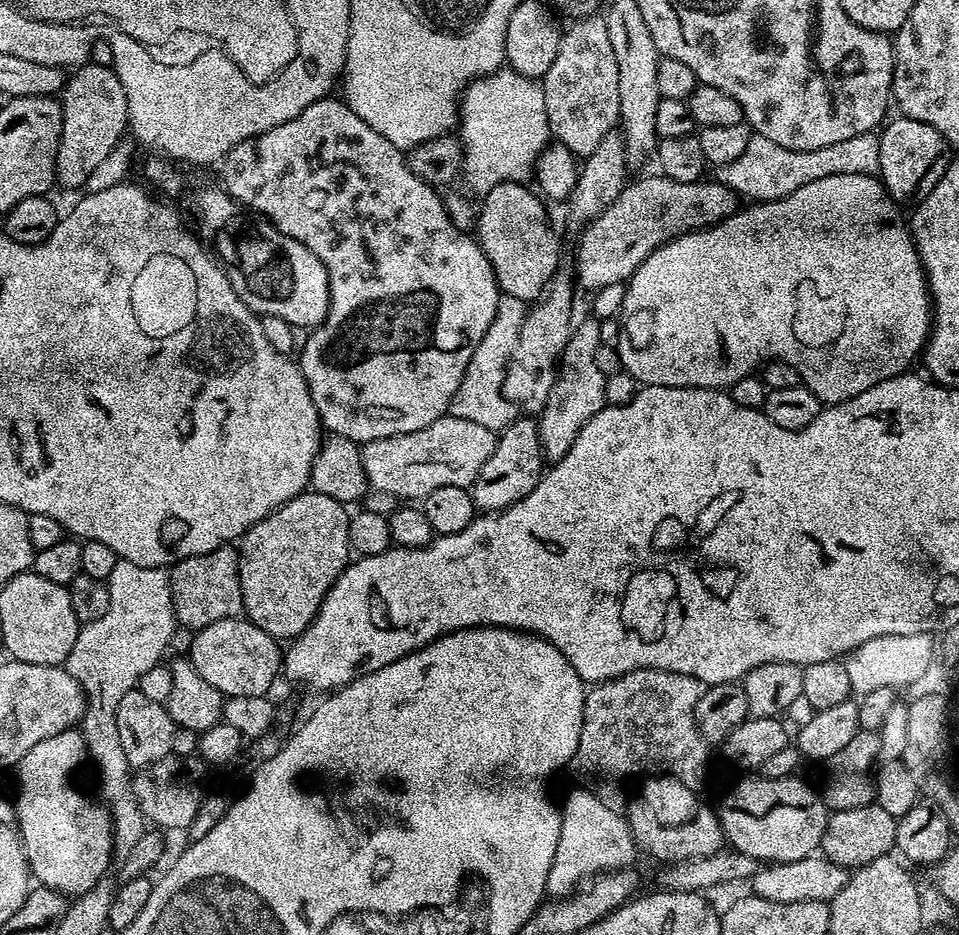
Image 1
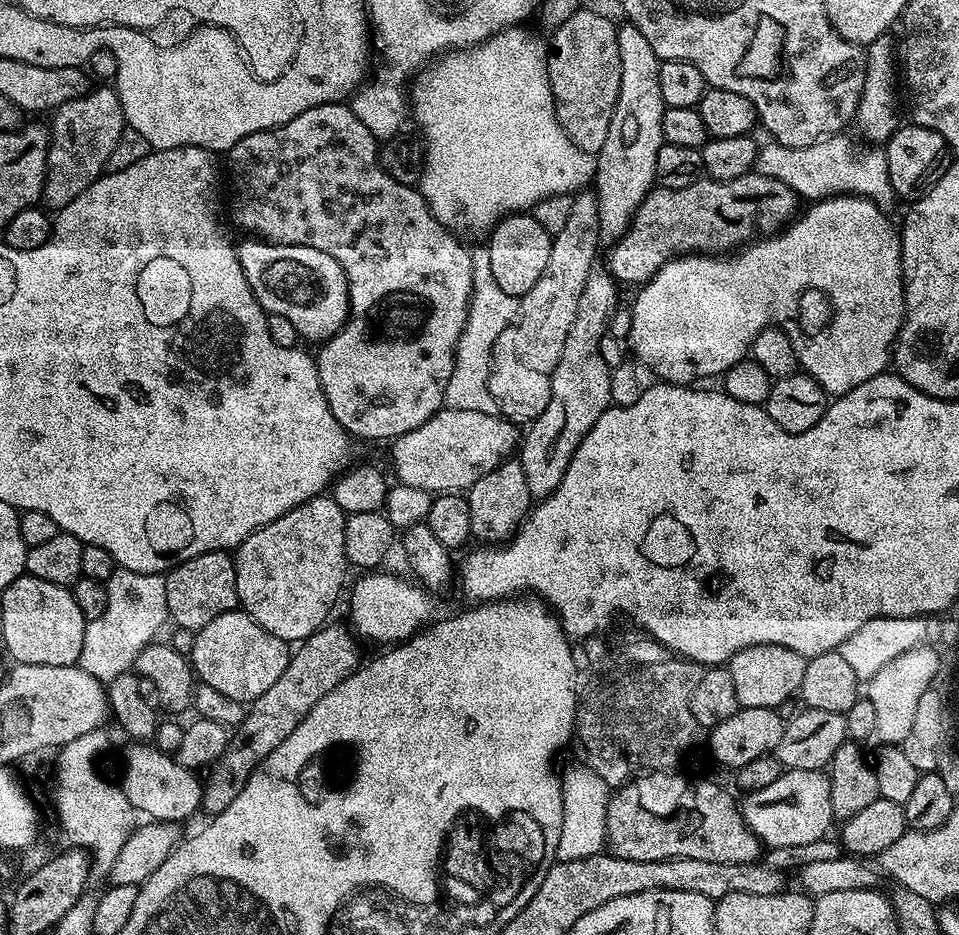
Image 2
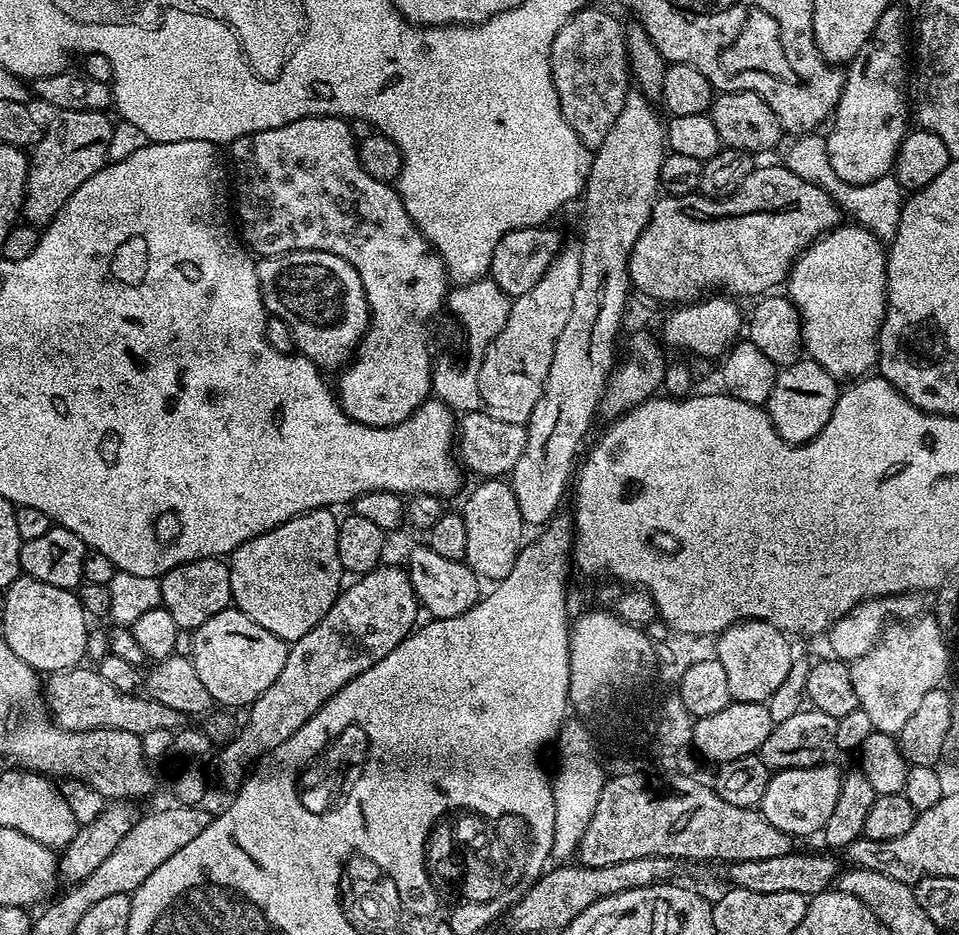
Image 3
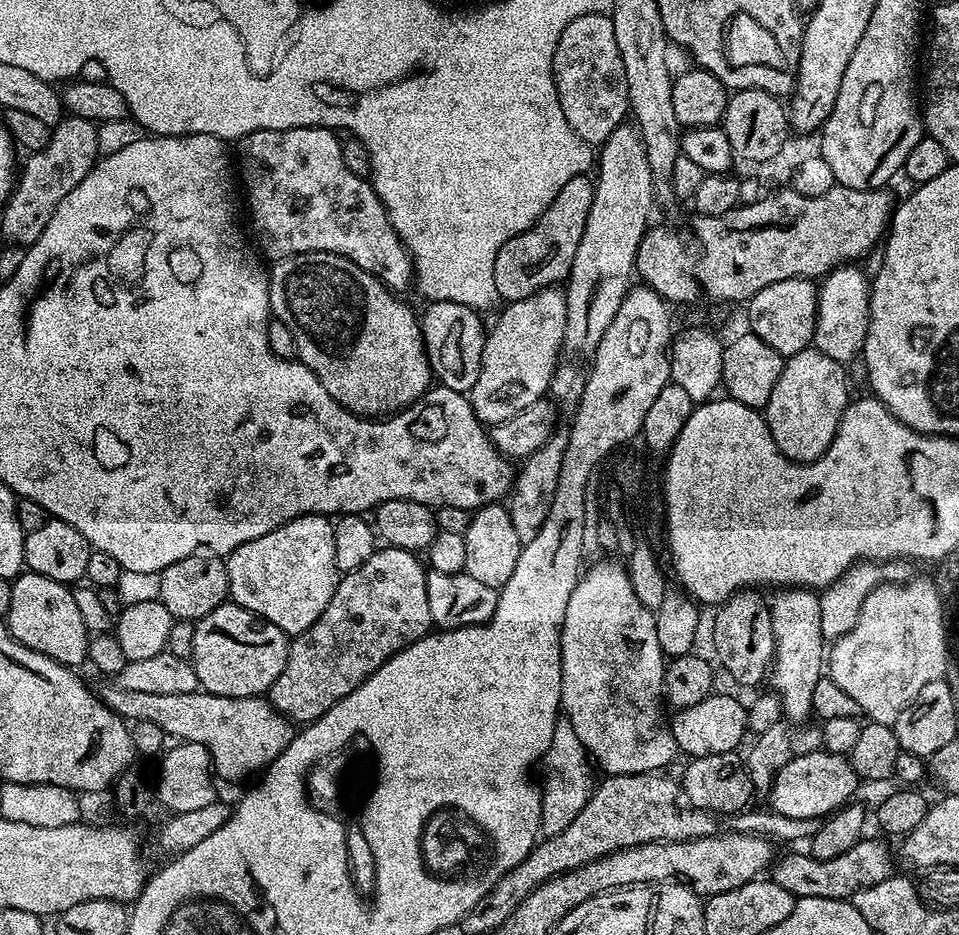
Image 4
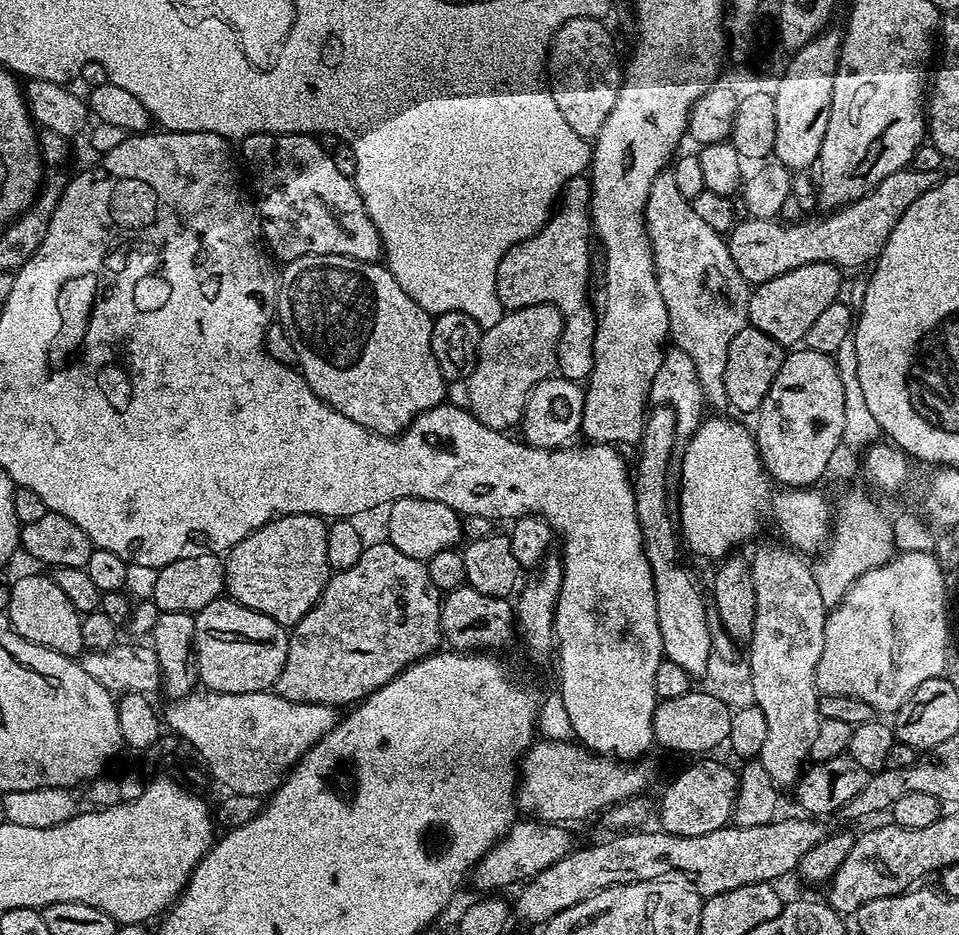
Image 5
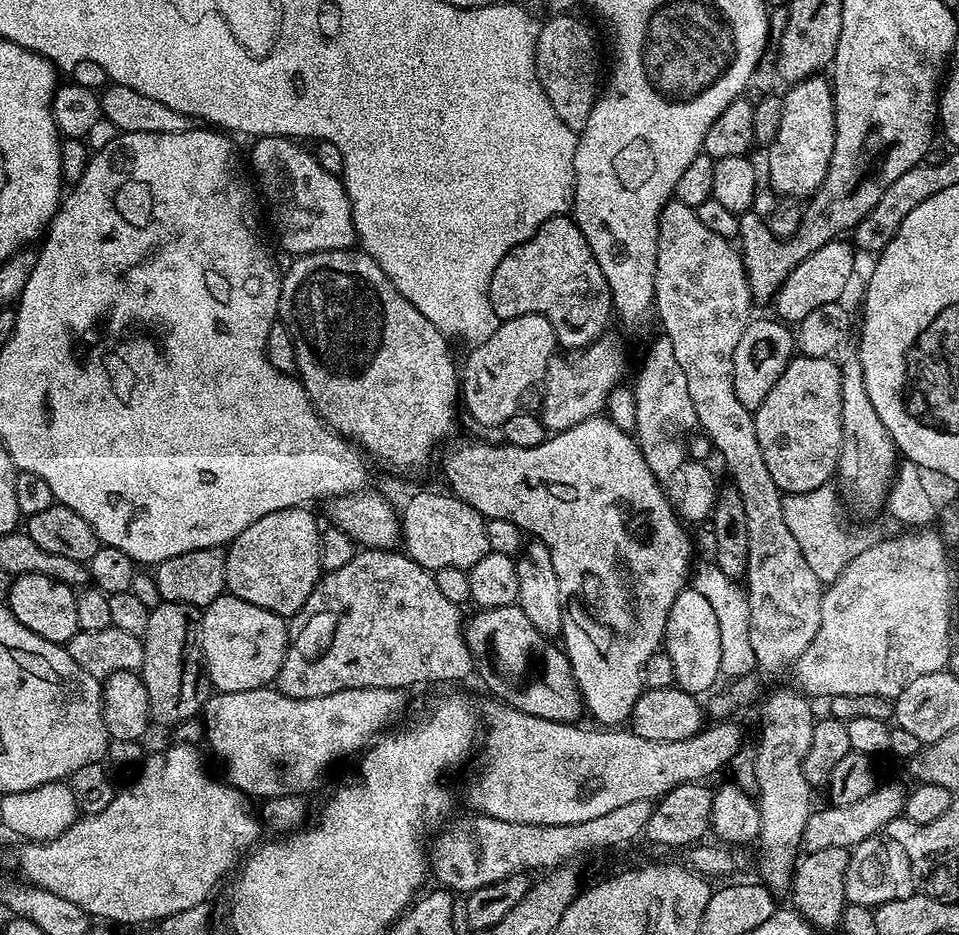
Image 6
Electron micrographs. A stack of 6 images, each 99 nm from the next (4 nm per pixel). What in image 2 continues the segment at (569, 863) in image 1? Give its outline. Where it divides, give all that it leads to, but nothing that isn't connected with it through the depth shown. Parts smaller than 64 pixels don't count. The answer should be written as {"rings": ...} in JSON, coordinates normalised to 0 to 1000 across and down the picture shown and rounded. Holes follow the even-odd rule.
{"rings":[[[612,819],[592,821],[586,826],[586,892],[580,906],[581,921],[625,916],[631,910],[634,896],[634,837]]]}

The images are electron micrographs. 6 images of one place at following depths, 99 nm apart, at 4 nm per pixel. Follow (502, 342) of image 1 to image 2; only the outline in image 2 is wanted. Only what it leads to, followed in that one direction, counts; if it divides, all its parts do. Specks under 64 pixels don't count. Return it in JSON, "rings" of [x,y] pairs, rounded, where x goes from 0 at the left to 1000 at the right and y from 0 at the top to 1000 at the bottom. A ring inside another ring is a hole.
{"rings":[[[508,264],[491,268],[492,314],[488,326],[486,349],[475,367],[474,391],[463,414],[463,435],[473,439],[491,439],[518,444],[520,436],[510,419],[510,396],[513,394],[515,366],[519,358],[534,347],[539,336],[541,320],[530,316],[515,298]]]}

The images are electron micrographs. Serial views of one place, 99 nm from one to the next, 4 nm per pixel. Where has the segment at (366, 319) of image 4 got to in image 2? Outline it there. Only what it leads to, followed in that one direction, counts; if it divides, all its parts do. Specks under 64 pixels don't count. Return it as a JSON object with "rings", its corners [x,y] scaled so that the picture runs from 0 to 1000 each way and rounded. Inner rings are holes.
{"rings":[[[259,255],[254,262],[246,265],[246,275],[250,277],[252,284],[252,293],[257,293],[257,302],[261,306],[261,310],[265,314],[265,319],[281,336],[294,336],[294,340],[298,340],[309,354],[310,360],[321,364],[330,364],[328,366],[337,366],[346,363],[348,357],[355,355],[355,350],[363,342],[363,298],[357,289],[357,284],[352,284],[352,280],[348,280],[348,276],[344,276],[344,272],[336,272],[336,267],[327,267],[323,263],[315,263],[314,261],[282,261],[278,257],[270,255]]]}

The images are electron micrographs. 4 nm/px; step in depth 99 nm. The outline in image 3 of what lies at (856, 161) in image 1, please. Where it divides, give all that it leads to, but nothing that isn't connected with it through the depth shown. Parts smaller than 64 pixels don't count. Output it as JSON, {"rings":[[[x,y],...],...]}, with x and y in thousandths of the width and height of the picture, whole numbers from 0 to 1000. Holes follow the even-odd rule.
{"rings":[[[838,143],[826,154],[826,159],[822,163],[820,179],[832,190],[836,190],[846,197],[852,197],[857,203],[861,203],[864,210],[876,219],[881,228],[884,227],[889,236],[896,240],[898,244],[904,244],[905,247],[912,250],[919,259],[928,259],[936,250],[936,237],[941,233],[941,225],[945,213],[944,202],[938,200],[933,187],[927,186],[916,190],[911,195],[902,197],[887,197],[874,186],[870,186],[870,178],[865,178],[863,168],[862,149],[856,148],[851,143]]]}

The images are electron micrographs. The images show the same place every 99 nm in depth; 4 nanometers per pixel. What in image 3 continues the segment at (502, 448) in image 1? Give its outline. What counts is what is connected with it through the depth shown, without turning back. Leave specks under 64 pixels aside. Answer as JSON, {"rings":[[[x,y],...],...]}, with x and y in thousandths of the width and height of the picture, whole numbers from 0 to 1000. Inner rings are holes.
{"rings":[[[505,511],[499,517],[501,519],[489,528],[484,543],[482,542],[482,551],[486,558],[484,599],[502,621],[519,622],[528,618],[532,610],[536,610],[536,601],[547,581],[548,561],[540,547],[540,533],[536,533],[536,524],[529,512]]]}

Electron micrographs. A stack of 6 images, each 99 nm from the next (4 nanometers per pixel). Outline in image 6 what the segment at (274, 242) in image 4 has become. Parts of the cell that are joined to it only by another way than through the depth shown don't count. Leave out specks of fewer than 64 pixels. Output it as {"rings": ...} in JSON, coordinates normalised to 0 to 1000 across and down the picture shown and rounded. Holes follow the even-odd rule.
{"rings":[[[272,145],[264,154],[267,155],[263,158],[262,187],[270,209],[271,205],[275,209],[279,235],[284,239],[289,259],[298,268],[306,270],[303,273],[309,276],[325,270],[366,266],[373,253],[367,232],[367,217],[363,215],[358,191],[336,182],[324,161],[308,149]]]}

